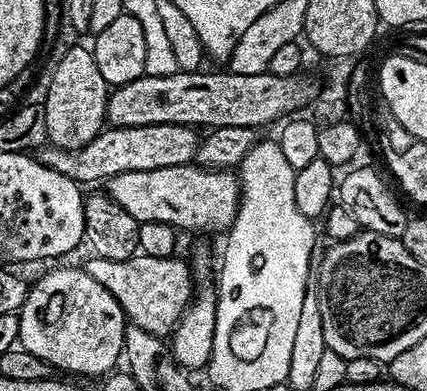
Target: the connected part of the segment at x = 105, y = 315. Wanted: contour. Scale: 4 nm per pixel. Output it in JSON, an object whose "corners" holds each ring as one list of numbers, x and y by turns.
{"corners":[[64,266,60,274,44,274,35,283,31,283,26,300,20,305,20,340,19,345,26,352,34,352,38,360,46,360,57,371,65,370,65,375,102,374,117,369,116,361,121,361,124,353,124,332,126,319,118,300,110,296,108,290,102,290,94,276,79,269,77,274,70,267]]}

